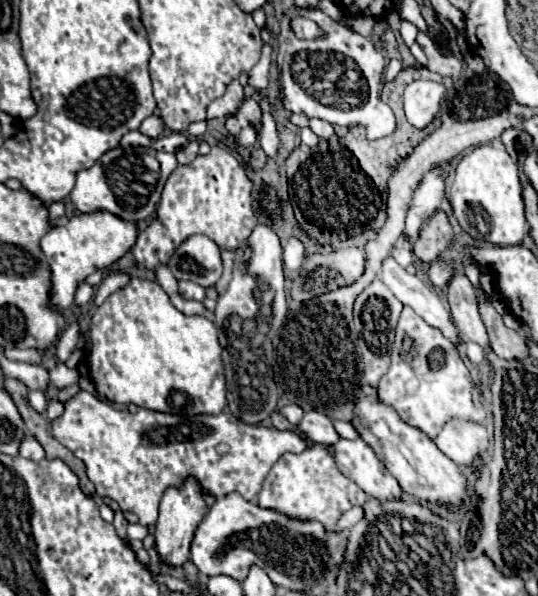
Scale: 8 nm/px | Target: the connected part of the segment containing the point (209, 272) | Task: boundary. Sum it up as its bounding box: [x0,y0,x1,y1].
[168,236,222,288]

